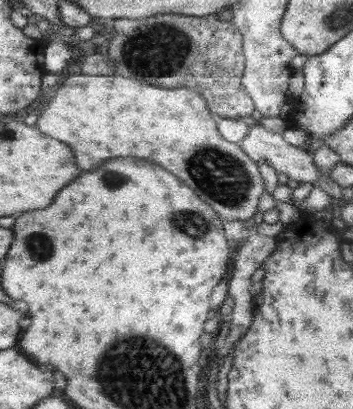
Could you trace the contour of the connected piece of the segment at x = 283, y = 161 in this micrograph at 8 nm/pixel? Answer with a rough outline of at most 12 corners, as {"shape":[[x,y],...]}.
{"shape":[[248,125],[239,146],[298,183],[318,178],[311,150]]}

